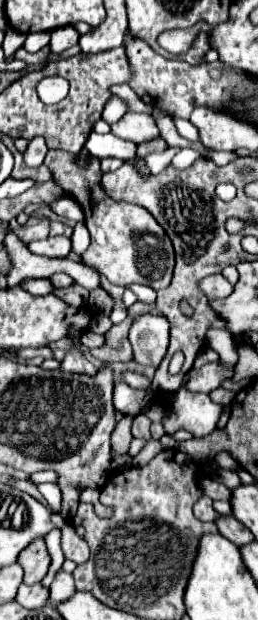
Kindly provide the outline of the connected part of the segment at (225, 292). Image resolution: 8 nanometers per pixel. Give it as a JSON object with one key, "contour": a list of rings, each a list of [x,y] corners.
{"contour":[[[214,274],[214,276],[208,276],[200,282],[200,288],[204,290],[204,294],[212,300],[212,298],[226,298],[232,294],[232,284],[222,276],[222,274]]]}

